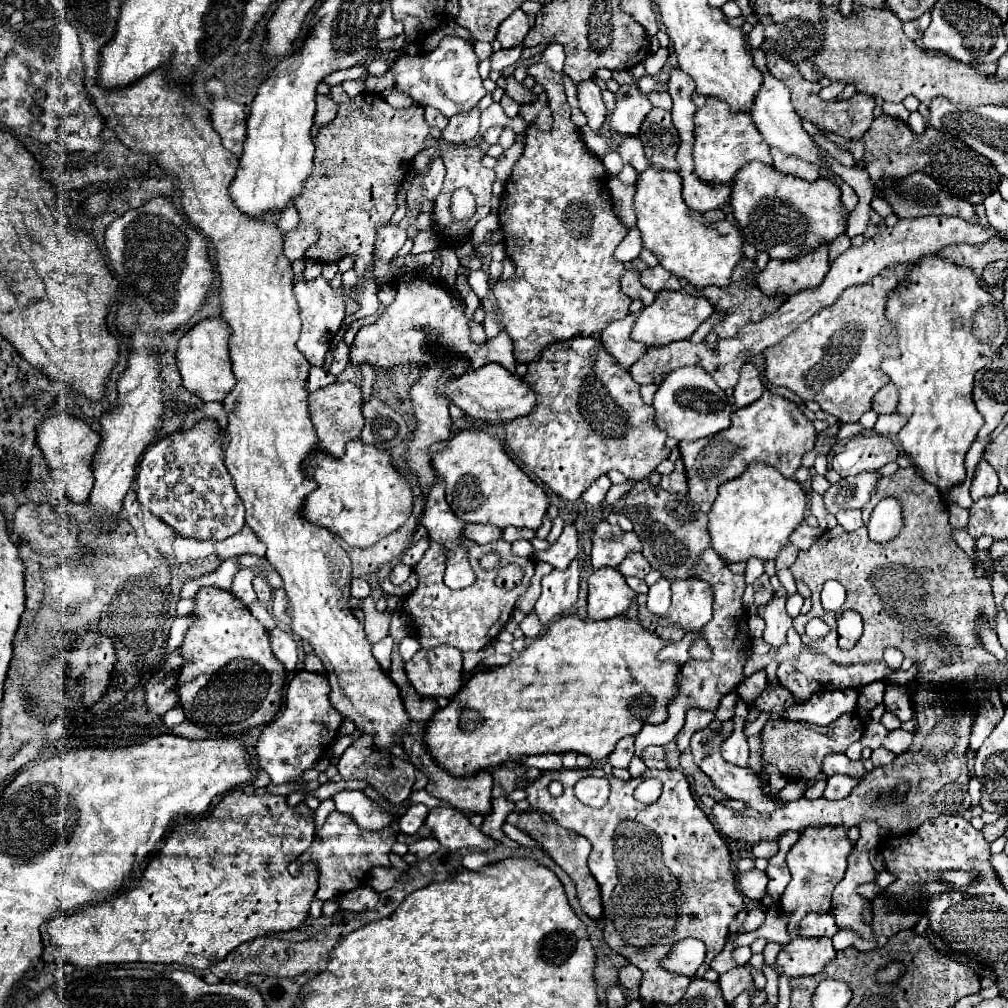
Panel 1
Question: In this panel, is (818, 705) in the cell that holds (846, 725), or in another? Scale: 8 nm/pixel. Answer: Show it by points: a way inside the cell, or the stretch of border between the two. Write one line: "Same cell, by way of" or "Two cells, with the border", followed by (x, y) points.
Two cells, with the border (794, 703), (794, 705), (785, 708), (780, 713), (781, 720), (792, 723), (828, 726), (843, 714), (856, 713)

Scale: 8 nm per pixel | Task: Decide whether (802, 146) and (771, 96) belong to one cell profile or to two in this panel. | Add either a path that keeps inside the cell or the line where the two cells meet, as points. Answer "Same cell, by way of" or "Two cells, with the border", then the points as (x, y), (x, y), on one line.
Same cell, by way of (785, 119)

